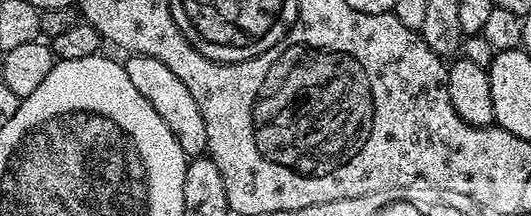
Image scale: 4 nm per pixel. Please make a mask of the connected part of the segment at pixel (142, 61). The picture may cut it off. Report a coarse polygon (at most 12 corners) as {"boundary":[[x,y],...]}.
{"boundary":[[148,54],[123,62],[188,159],[209,135],[189,88]]}

